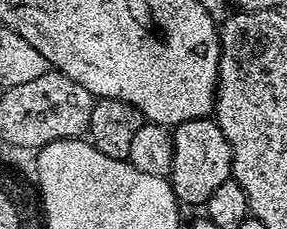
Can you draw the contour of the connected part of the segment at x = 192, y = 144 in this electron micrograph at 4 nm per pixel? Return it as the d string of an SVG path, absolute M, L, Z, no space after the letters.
M211 116L190 119L175 126L174 140L176 159L170 180L176 200L185 206L203 206L233 176L232 145L226 139L219 121Z

